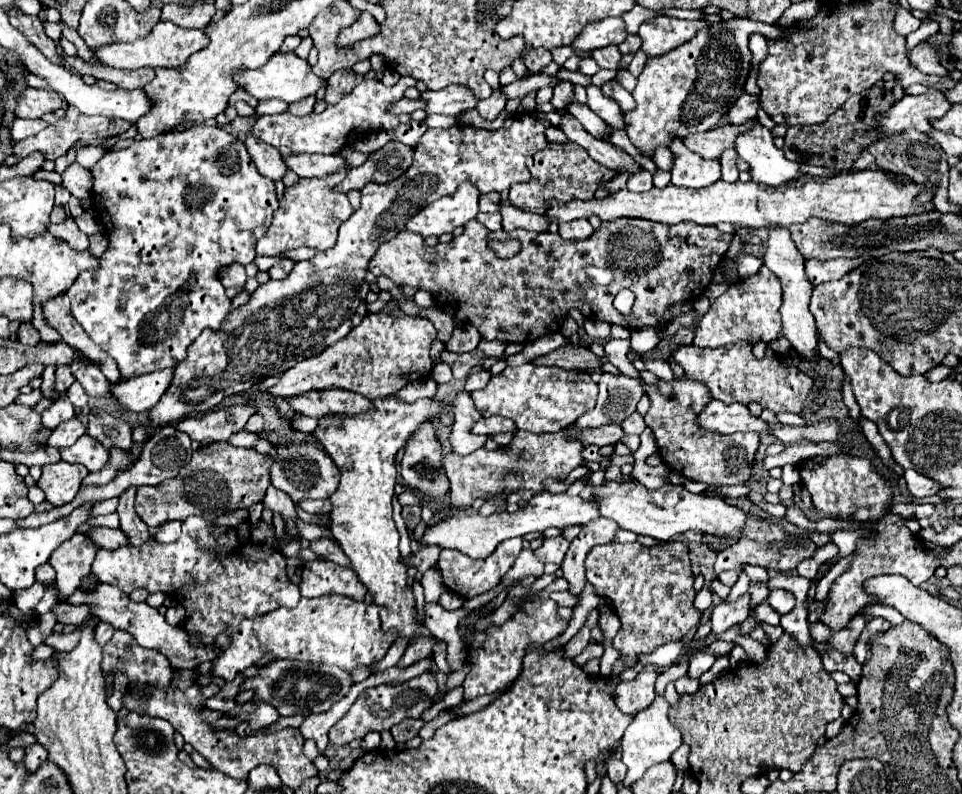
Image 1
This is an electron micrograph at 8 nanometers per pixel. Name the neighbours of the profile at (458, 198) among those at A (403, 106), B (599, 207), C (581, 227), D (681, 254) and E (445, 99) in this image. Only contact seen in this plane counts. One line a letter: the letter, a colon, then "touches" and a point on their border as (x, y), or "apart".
A: apart
B: apart
C: apart
D: touches (416, 233)
E: apart

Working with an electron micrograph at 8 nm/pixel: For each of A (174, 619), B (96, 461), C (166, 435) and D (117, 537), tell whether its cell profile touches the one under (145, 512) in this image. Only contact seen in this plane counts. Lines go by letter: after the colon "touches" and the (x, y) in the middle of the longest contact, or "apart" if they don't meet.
A: apart
B: apart
C: touches (170, 477)
D: apart

